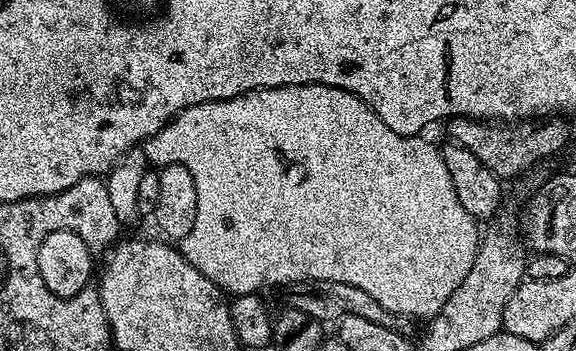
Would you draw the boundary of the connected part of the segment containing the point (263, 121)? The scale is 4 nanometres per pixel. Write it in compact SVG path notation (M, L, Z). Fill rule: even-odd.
M291 84L289 88L257 88L254 92L247 92L229 100L215 100L202 102L189 108L183 108L169 120L158 134L145 140L142 148L134 147L122 159L113 164L113 168L105 177L107 194L113 203L114 214L120 224L128 228L141 217L138 214L138 189L139 180L148 170L149 165L157 169L165 168L171 164L181 164L194 178L194 190L198 190L198 214L194 218L194 226L184 240L179 241L180 253L198 270L210 278L226 294L237 296L251 296L259 293L260 288L272 288L275 284L287 286L303 280L329 280L330 282L350 282L350 286L358 286L358 290L366 290L374 302L386 306L394 314L411 316L413 318L431 318L442 310L442 306L458 290L466 274L472 269L482 239L478 221L470 214L462 202L458 202L458 194L454 194L454 186L450 182L450 174L446 170L444 160L440 156L440 148L432 145L430 141L423 140L423 135L399 136L368 108L353 92L347 92L334 86L325 84Z

